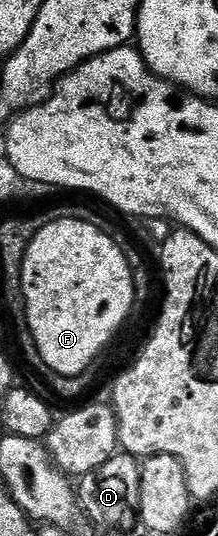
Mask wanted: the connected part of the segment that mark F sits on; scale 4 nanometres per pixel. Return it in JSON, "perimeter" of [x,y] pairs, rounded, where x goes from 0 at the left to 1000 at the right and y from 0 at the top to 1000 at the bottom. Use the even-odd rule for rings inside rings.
{"perimeter":[[[349,401],[225,410],[220,420],[156,438],[101,491],[92,543],[110,549],[119,588],[193,670],[211,670],[211,685],[289,703],[399,698],[422,672],[509,640],[514,627],[601,588],[606,569],[628,567],[606,507],[537,444],[472,435],[440,416],[372,412]]]}

